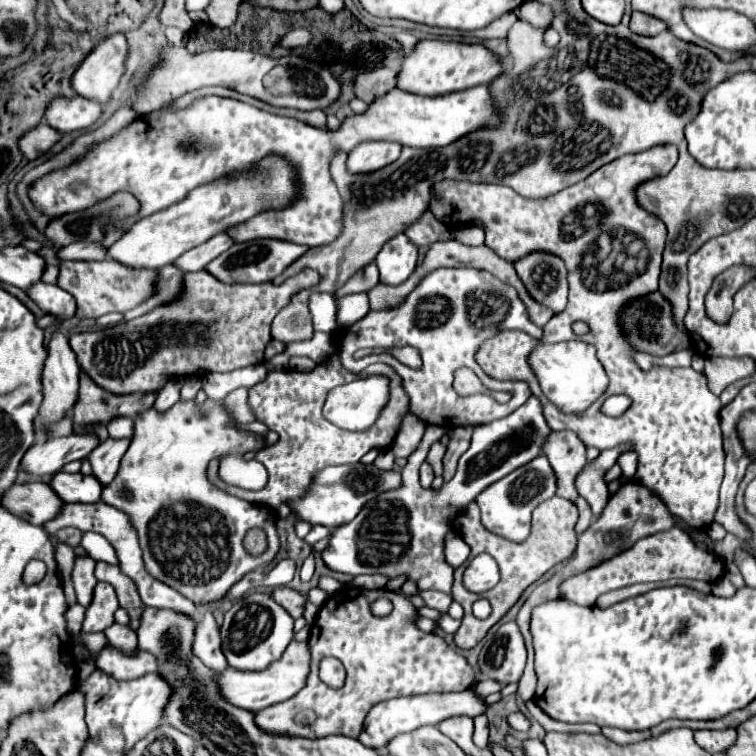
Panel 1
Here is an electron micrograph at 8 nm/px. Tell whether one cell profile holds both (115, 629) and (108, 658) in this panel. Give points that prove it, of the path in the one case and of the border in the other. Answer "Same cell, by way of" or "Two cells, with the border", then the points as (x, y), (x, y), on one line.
Two cells, with the border (108, 644), (112, 645), (115, 649), (120, 649), (124, 654), (130, 655), (137, 654), (137, 651), (139, 649)

